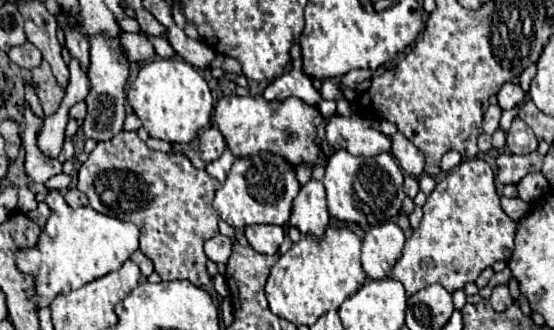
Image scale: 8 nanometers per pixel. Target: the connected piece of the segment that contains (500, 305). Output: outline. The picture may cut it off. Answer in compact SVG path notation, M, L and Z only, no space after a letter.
M499 284L493 288L493 294L491 294L491 306L495 312L503 312L507 310L511 304L513 304L513 298L509 294L509 288L505 284Z

